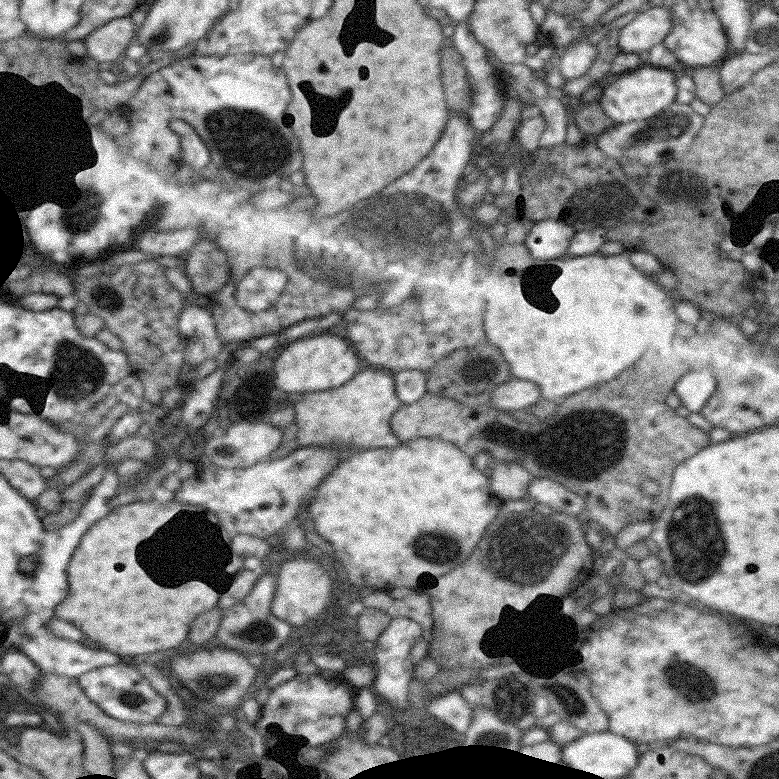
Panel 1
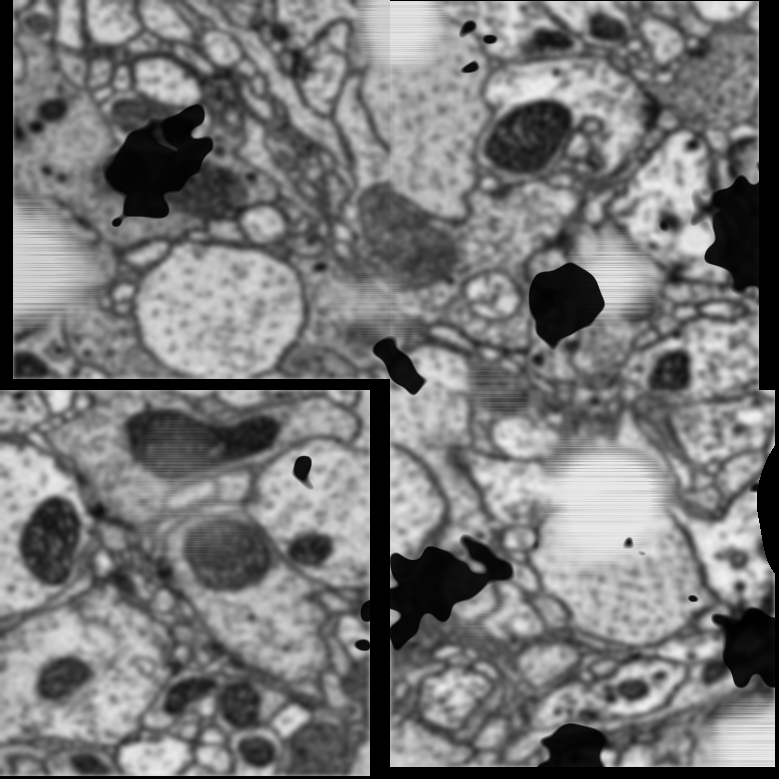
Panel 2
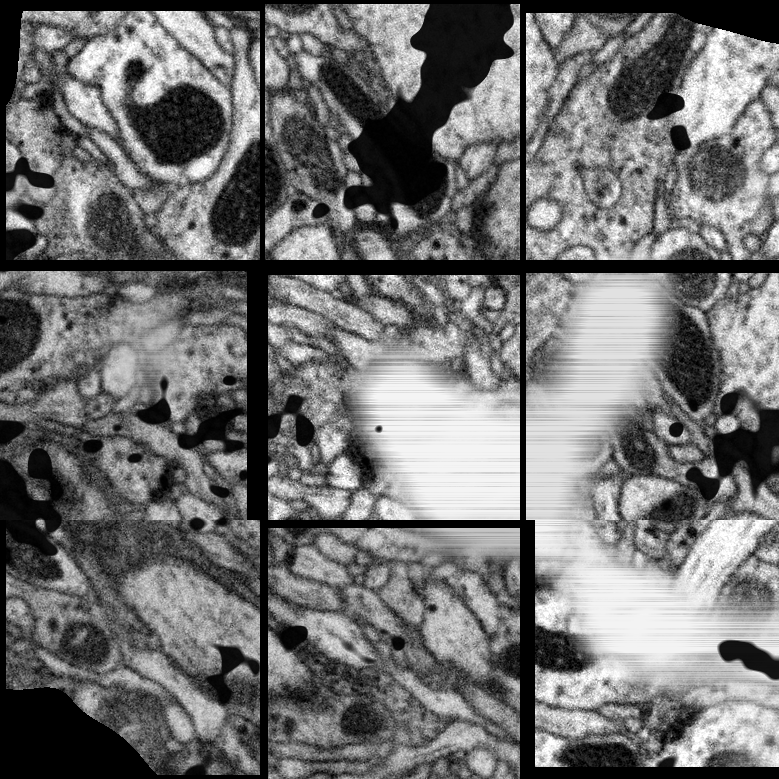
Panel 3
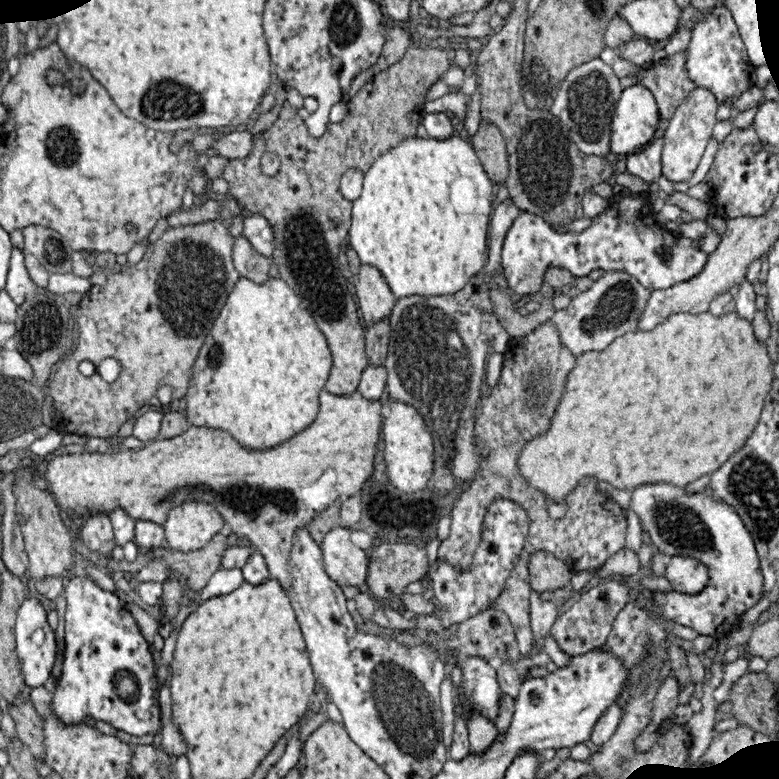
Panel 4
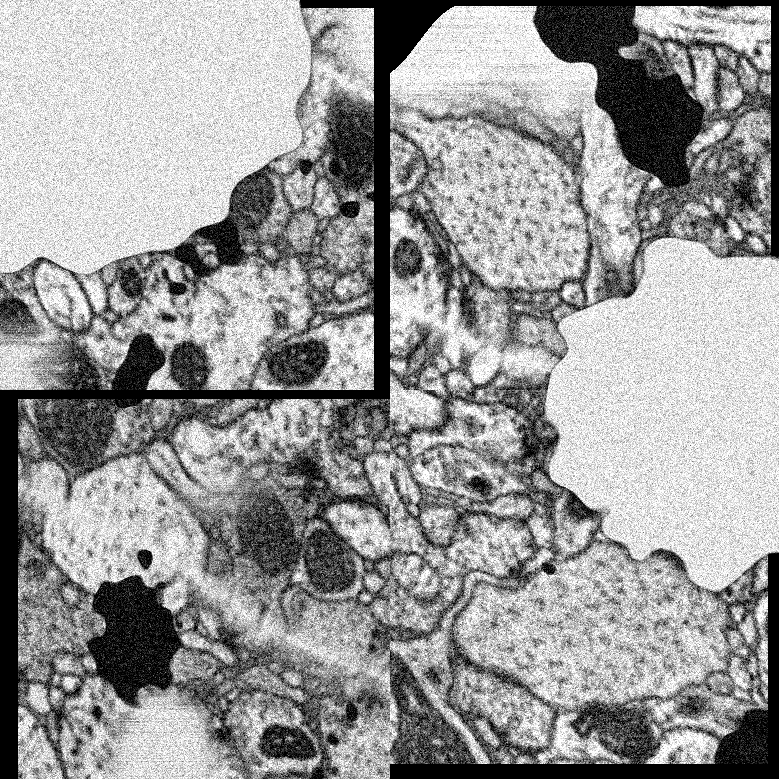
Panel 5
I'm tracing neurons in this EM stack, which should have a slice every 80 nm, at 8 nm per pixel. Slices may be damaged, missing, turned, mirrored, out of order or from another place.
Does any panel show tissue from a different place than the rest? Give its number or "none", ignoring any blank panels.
3

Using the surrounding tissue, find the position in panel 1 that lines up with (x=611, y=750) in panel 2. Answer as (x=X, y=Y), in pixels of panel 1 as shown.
(x=150, y=758)

